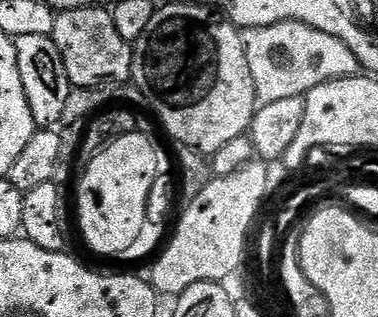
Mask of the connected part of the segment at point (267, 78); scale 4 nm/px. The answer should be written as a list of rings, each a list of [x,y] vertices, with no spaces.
[[[295,20],[249,29],[244,39],[259,105],[283,98],[305,97],[307,92],[324,82],[356,76],[360,72],[356,54],[352,54],[340,38],[332,38],[332,34],[326,34],[324,30],[316,30]]]

